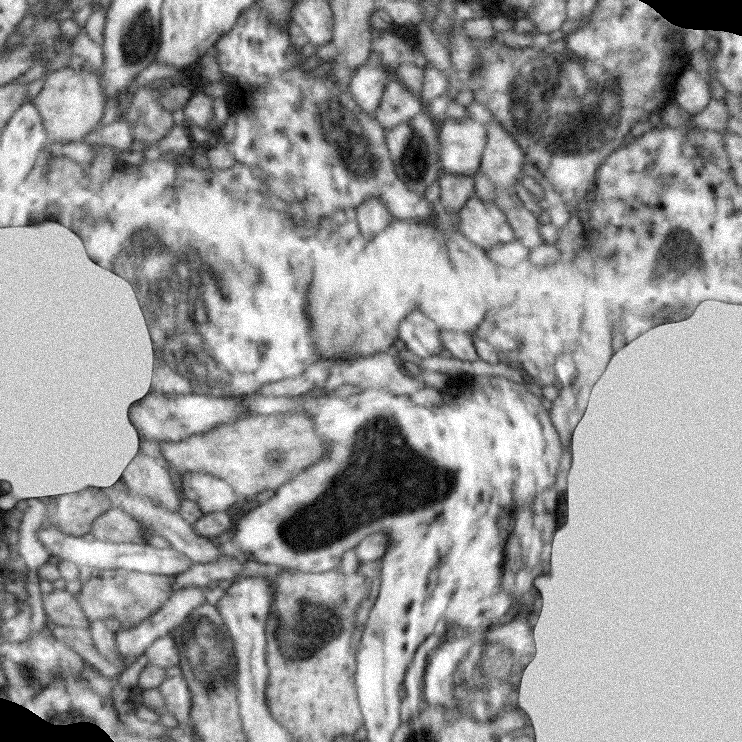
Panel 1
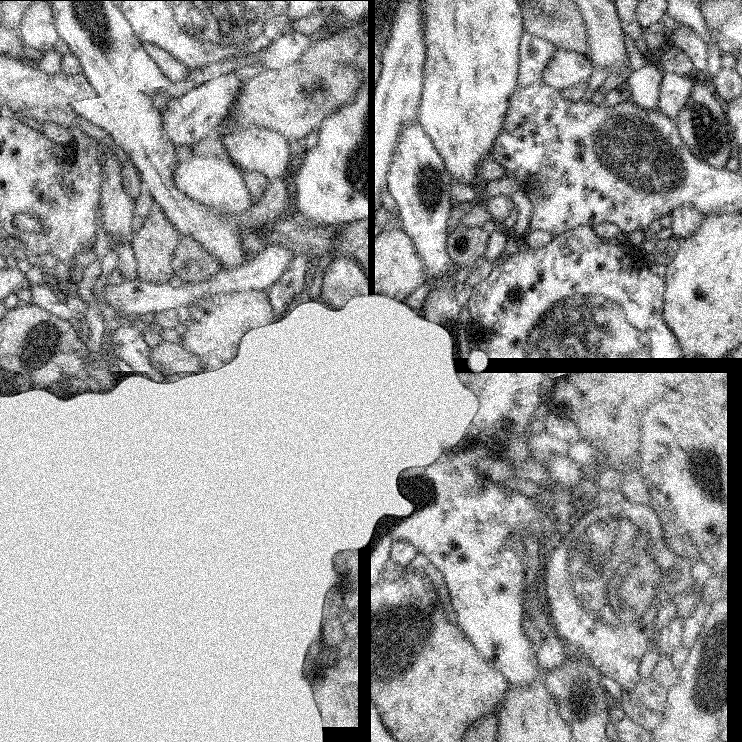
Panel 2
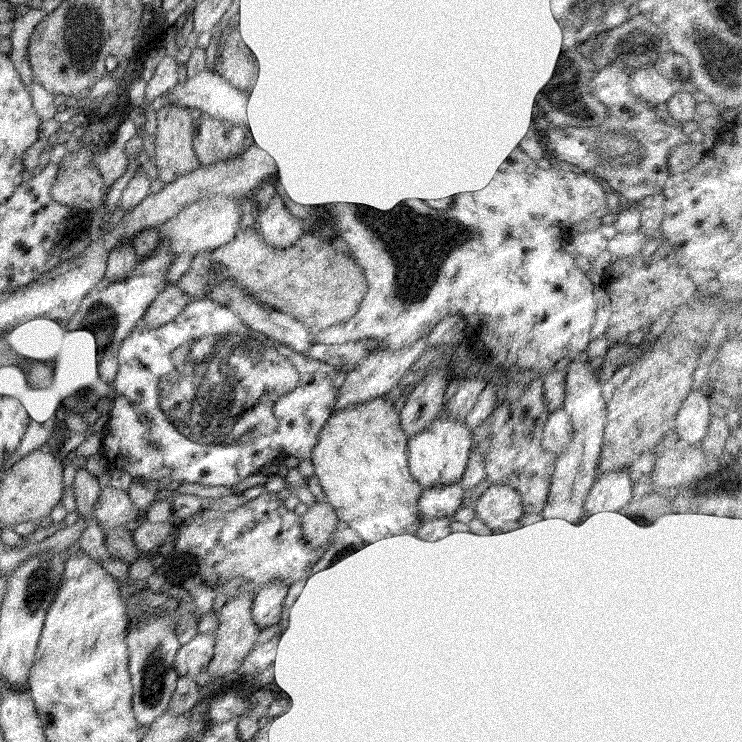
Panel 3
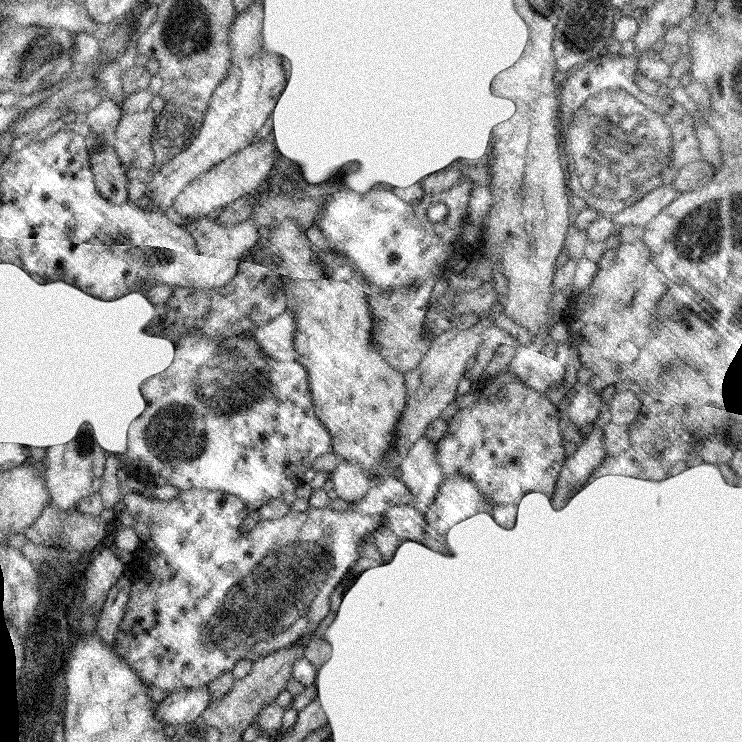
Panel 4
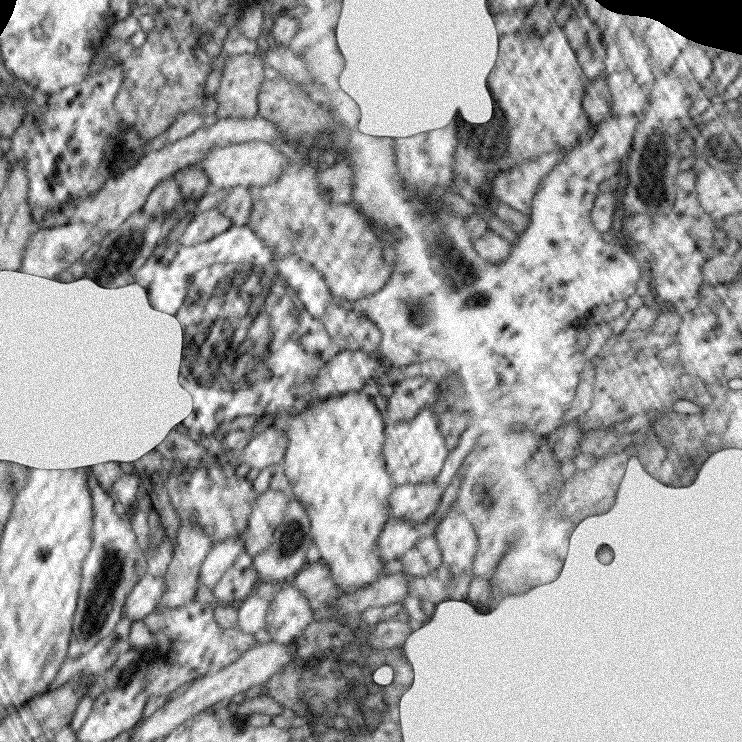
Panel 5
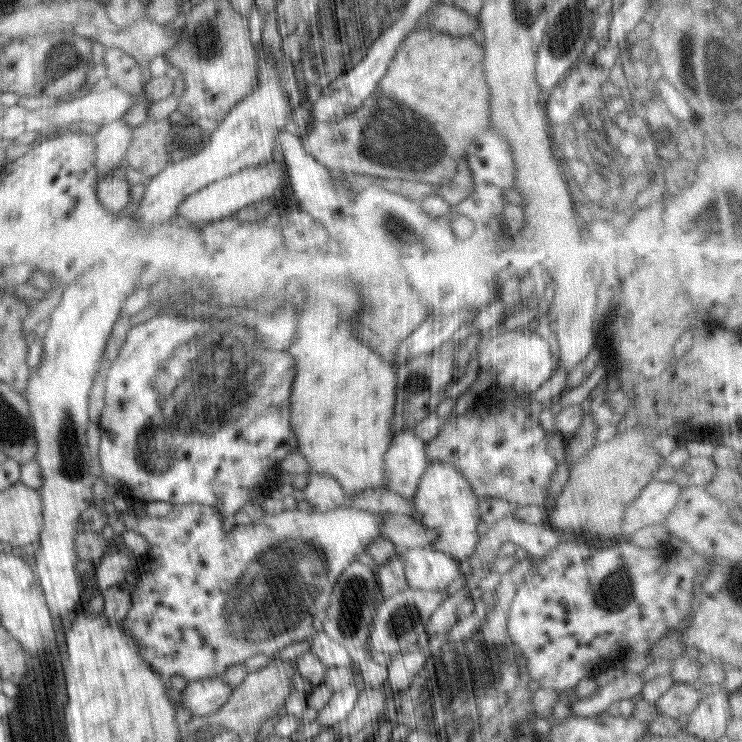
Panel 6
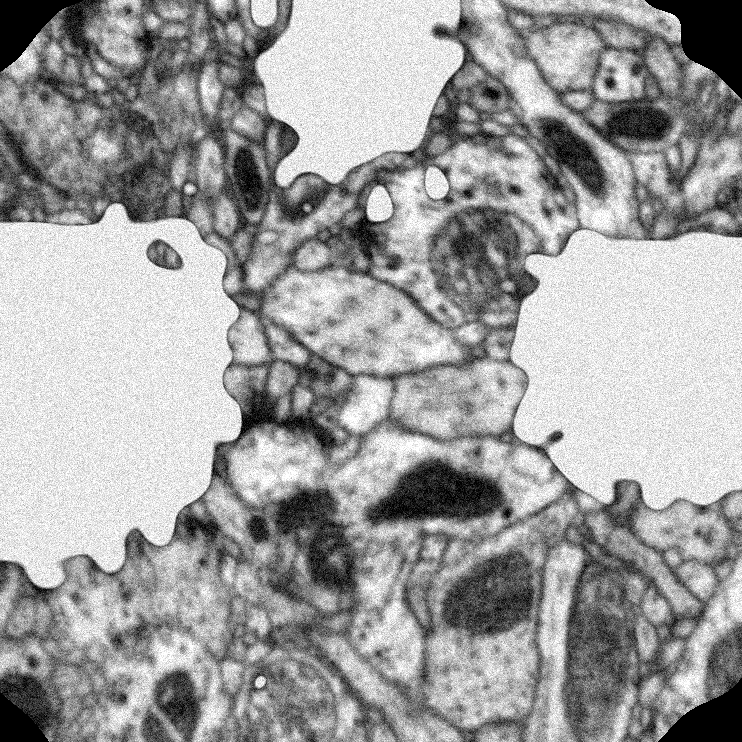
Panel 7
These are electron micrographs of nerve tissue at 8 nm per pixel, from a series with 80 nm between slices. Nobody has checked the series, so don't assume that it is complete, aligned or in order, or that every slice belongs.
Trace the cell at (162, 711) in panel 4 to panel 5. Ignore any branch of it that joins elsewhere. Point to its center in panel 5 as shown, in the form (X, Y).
(147, 596)

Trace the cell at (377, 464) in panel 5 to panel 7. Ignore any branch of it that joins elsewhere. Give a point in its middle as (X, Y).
(351, 319)

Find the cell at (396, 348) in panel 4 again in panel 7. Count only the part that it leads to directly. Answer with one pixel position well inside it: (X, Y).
(488, 397)

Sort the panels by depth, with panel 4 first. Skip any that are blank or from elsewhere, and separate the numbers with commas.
4, 6, 7, 2, 1, 3, 5

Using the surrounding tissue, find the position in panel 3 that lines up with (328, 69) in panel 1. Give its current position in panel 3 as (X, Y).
(225, 622)

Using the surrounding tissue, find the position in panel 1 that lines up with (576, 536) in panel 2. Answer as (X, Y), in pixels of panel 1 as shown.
(482, 636)

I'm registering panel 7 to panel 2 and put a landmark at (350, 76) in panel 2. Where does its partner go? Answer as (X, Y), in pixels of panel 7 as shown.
(435, 417)

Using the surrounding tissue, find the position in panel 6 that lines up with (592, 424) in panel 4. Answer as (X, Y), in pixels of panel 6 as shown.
(579, 425)

